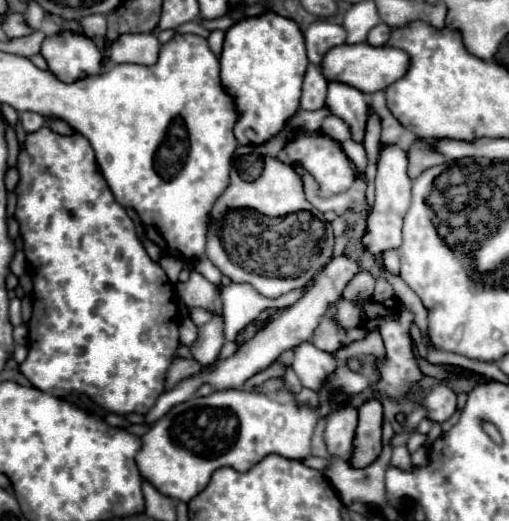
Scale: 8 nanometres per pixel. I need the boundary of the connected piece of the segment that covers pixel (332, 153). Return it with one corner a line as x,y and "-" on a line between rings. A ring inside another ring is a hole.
301,133
293,143
289,143
285,149
279,151
277,155
283,163
295,163
299,161
319,183
319,195
323,197
331,197
337,193
343,193
351,187
351,183
355,181
355,173
349,167
349,159
347,155
341,151
339,143
327,135
309,135
309,133

